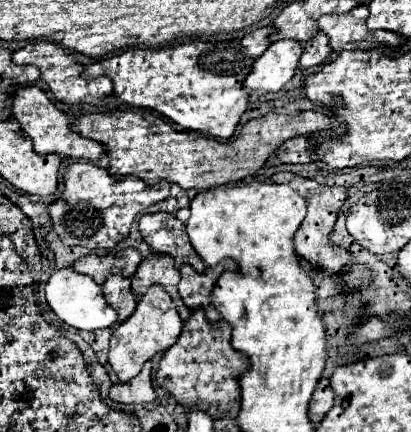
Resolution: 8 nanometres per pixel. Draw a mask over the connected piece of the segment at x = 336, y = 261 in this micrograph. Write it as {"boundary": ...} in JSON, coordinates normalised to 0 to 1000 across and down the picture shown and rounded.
{"boundary":[[[769,424],[769,438],[740,438],[735,456],[745,461],[745,475],[749,475],[749,493],[730,521],[730,530],[720,535],[720,549],[715,549],[715,572],[720,572],[720,586],[730,595],[740,595],[749,609],[759,609],[764,618],[783,618],[793,623],[798,632],[822,632],[832,627],[842,613],[852,613],[852,586],[808,567],[798,544],[803,535],[813,530],[813,516],[818,516],[818,493],[827,488],[827,479],[837,475],[847,447],[842,447],[842,433],[793,433],[793,428],[779,428]]]}

